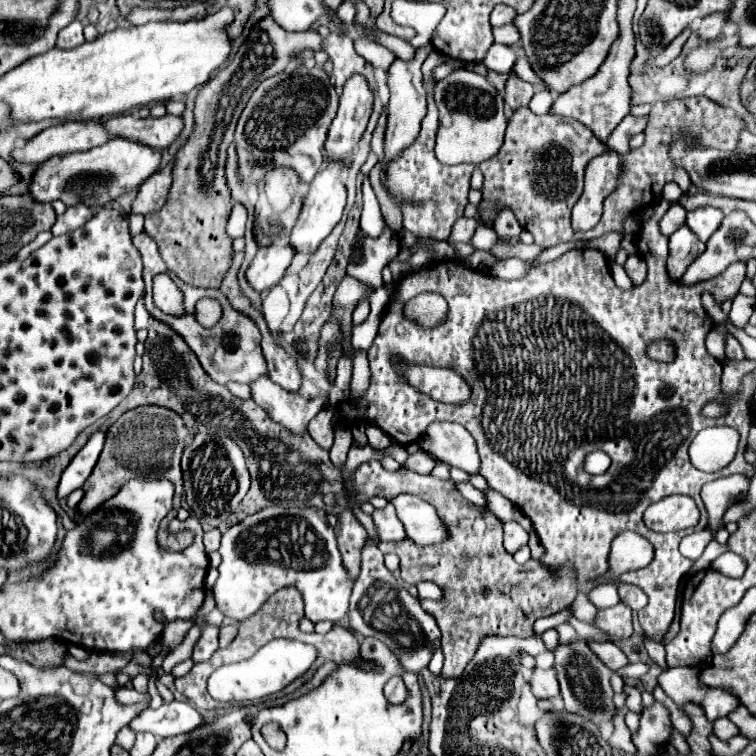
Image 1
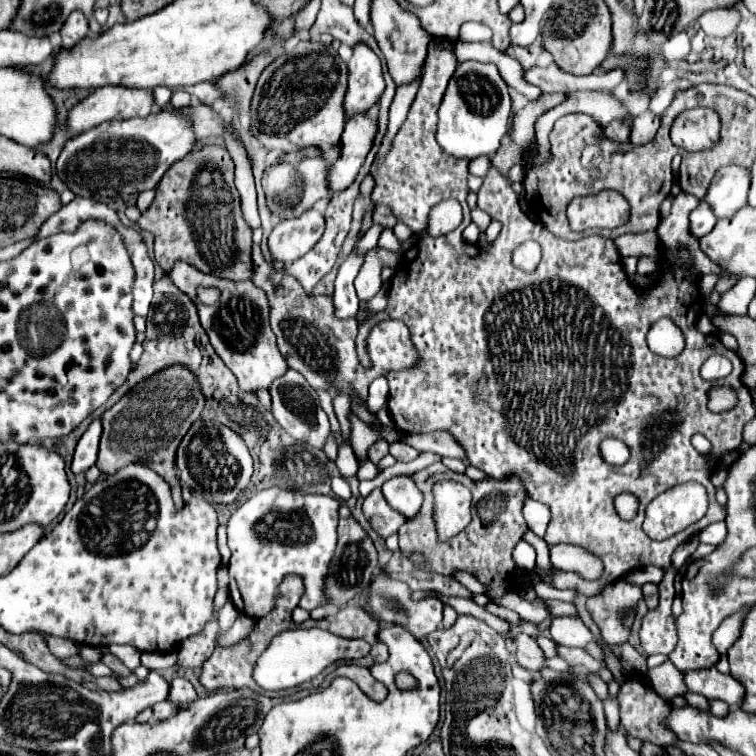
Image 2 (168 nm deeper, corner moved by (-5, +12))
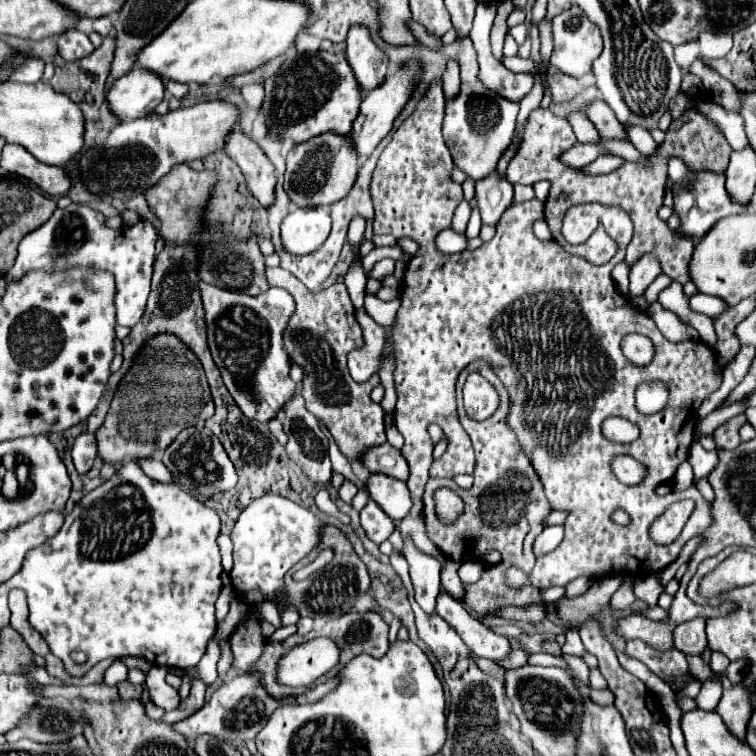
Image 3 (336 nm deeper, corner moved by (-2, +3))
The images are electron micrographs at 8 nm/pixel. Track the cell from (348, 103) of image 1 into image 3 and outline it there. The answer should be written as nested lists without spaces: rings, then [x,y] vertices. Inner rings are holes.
[[[352,25],[348,33],[348,63],[354,69],[354,75],[362,87],[362,91],[370,91],[378,87],[388,69],[386,53],[372,41],[370,29],[364,25]]]

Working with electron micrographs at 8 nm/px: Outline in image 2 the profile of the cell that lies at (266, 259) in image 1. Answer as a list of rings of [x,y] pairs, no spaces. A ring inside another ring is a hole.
[[[307,210],[299,218],[281,220],[269,234],[269,252],[273,260],[287,264],[293,260],[299,260],[303,254],[307,254],[317,240],[321,238],[325,228],[323,214],[317,210]]]

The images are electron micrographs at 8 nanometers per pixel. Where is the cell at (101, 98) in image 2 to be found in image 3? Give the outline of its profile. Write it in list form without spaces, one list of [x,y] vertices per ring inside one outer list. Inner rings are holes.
[[[134,67],[130,73],[120,77],[108,91],[110,109],[120,119],[138,119],[154,111],[164,99],[164,81],[156,73]]]

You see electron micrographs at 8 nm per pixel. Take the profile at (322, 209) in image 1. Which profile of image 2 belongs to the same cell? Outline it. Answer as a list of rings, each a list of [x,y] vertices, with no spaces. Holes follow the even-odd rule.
[[[353,116],[347,120],[345,130],[339,142],[339,158],[329,168],[329,192],[337,194],[353,184],[361,164],[365,162],[367,152],[373,146],[373,138],[377,132],[377,122],[367,116]]]

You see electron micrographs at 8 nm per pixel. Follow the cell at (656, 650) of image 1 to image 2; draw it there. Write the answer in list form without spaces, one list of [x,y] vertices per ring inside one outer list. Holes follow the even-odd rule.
[[[663,662],[661,666],[653,668],[647,672],[647,680],[651,684],[651,688],[661,692],[661,698],[671,700],[679,694],[685,694],[685,682],[683,682],[683,672],[677,670],[671,662]]]

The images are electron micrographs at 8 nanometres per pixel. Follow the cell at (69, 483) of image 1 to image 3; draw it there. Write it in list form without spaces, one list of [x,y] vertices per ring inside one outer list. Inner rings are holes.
[[[88,431],[80,433],[74,441],[74,447],[72,447],[72,459],[74,459],[76,471],[80,475],[86,475],[92,469],[96,455],[98,455],[98,449],[96,449],[94,433],[88,433]]]

